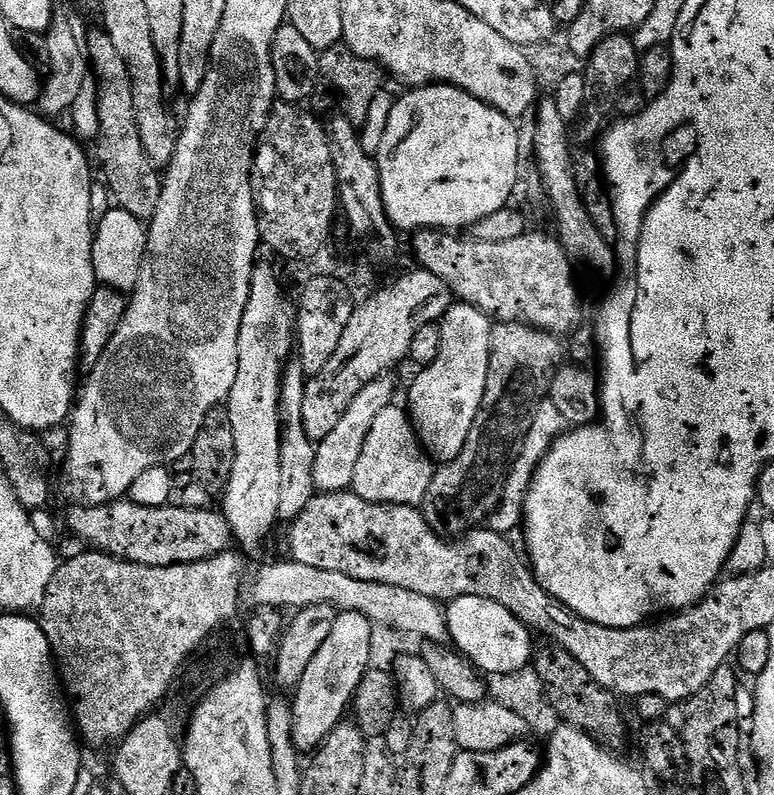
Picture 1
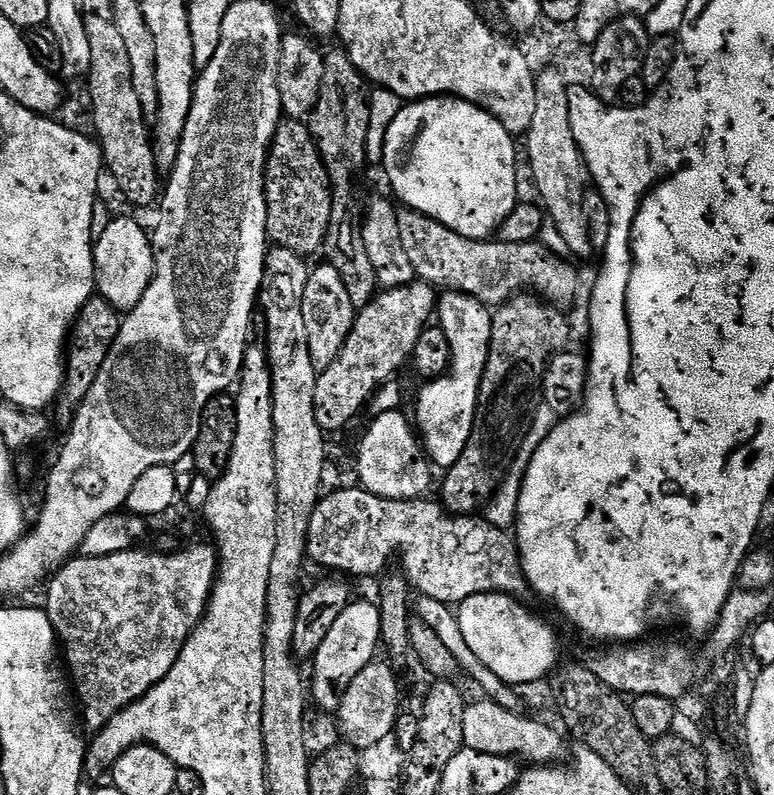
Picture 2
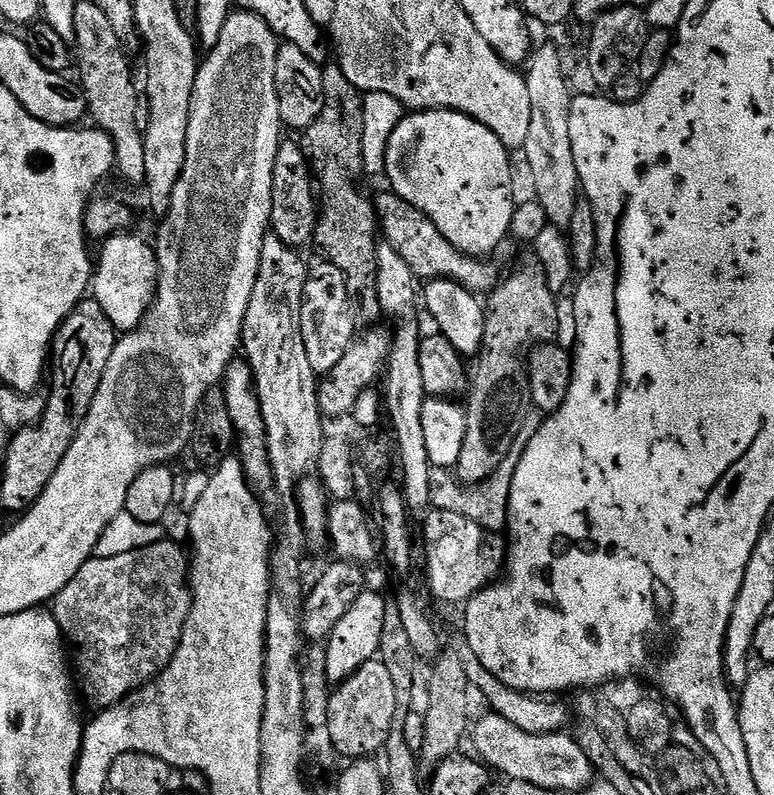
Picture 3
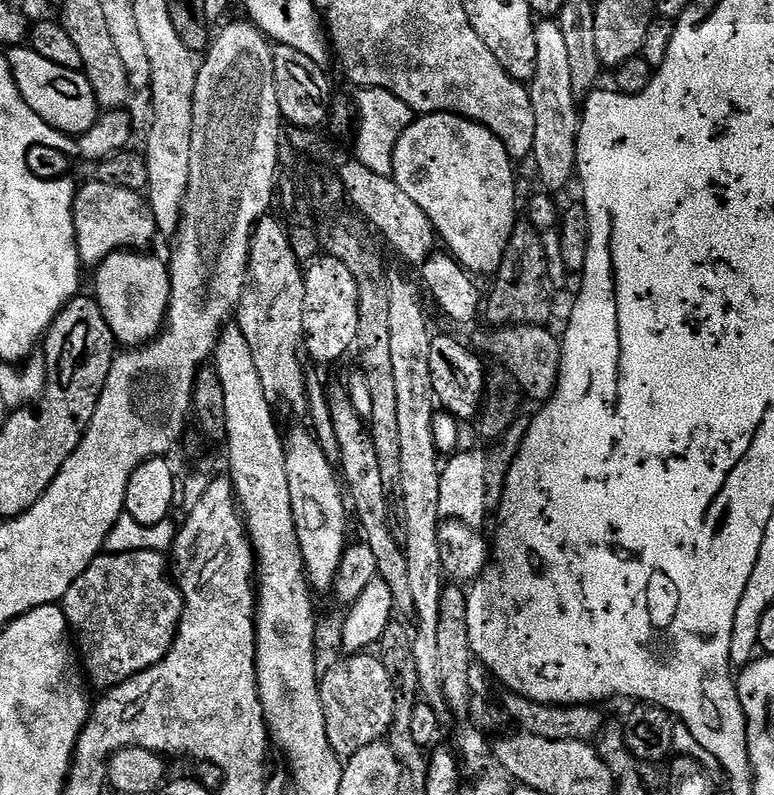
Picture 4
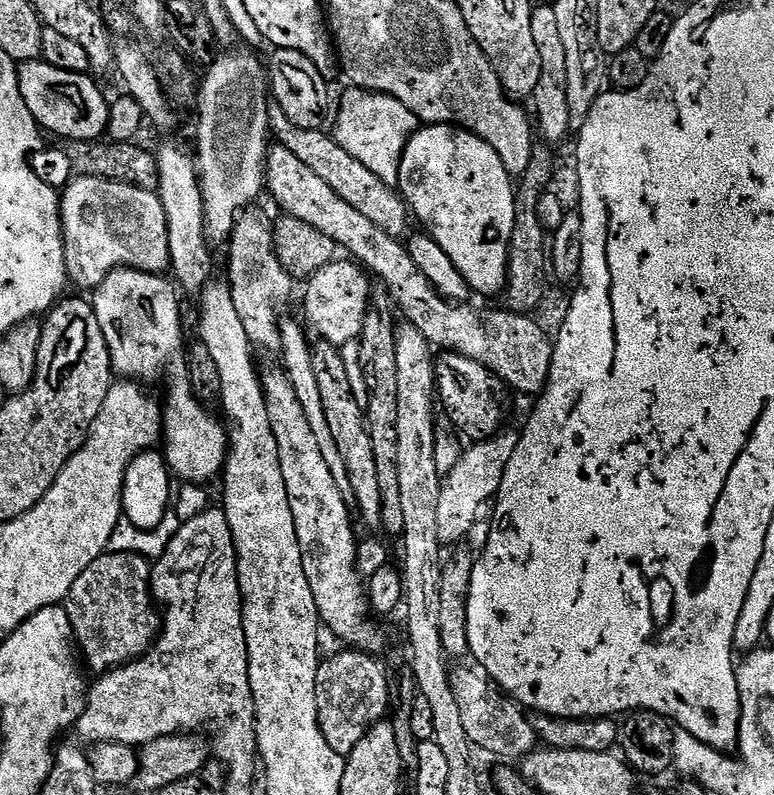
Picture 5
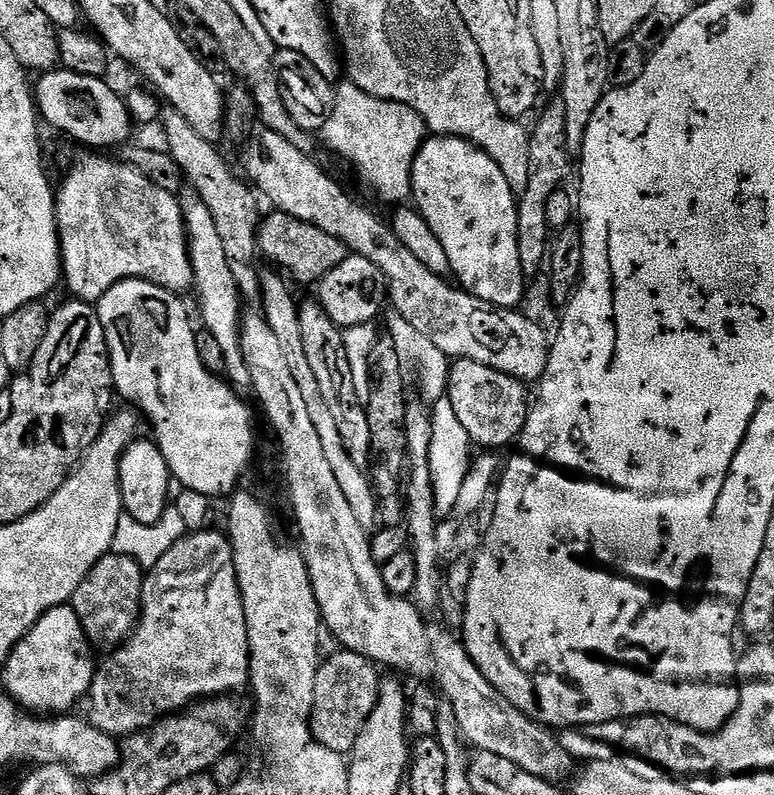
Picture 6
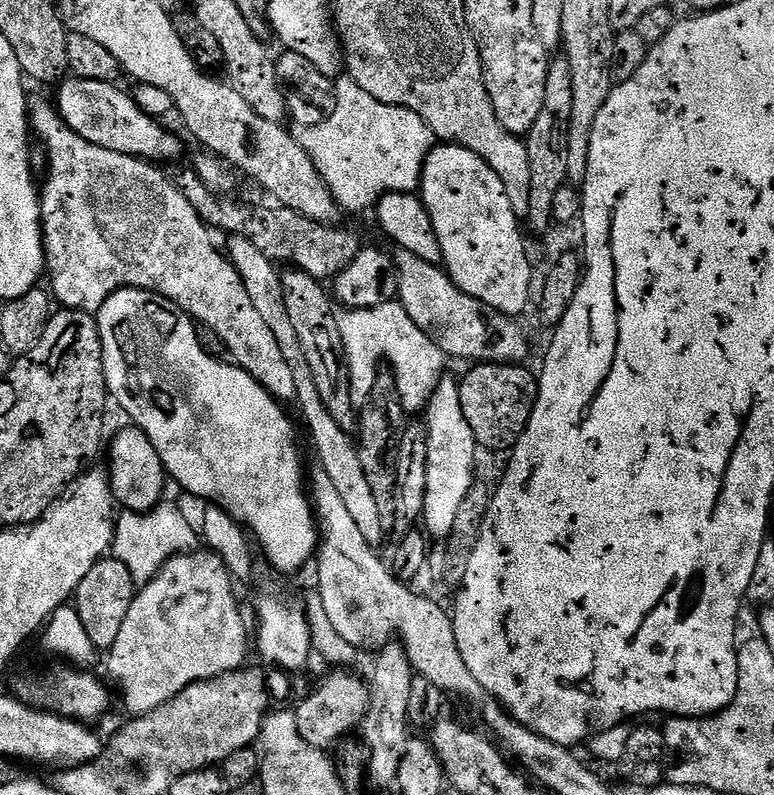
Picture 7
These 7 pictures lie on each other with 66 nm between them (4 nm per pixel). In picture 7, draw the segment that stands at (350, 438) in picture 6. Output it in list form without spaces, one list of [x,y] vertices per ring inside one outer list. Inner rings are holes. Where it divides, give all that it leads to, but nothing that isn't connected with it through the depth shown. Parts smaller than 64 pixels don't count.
[[[292,266],[287,271],[280,277],[282,294],[286,298],[290,323],[298,334],[302,354],[306,354],[306,366],[310,366],[310,374],[314,374],[314,386],[318,386],[318,394],[326,410],[330,410],[330,418],[338,422],[343,432],[355,433],[358,428],[358,406],[352,401],[352,388],[348,384],[348,361],[344,359],[342,334],[338,334],[337,309],[332,308],[333,297],[324,293],[325,285],[319,279],[300,268]]]

